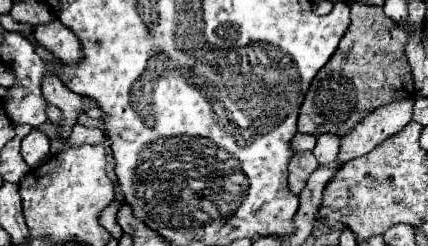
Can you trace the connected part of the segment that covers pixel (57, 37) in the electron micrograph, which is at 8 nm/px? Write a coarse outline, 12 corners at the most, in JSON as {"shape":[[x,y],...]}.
{"shape":[[60,20],[36,26],[36,40],[66,64],[82,58]]}

